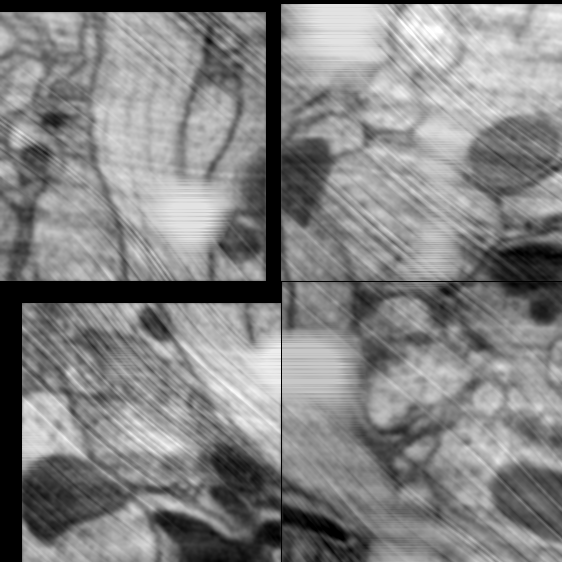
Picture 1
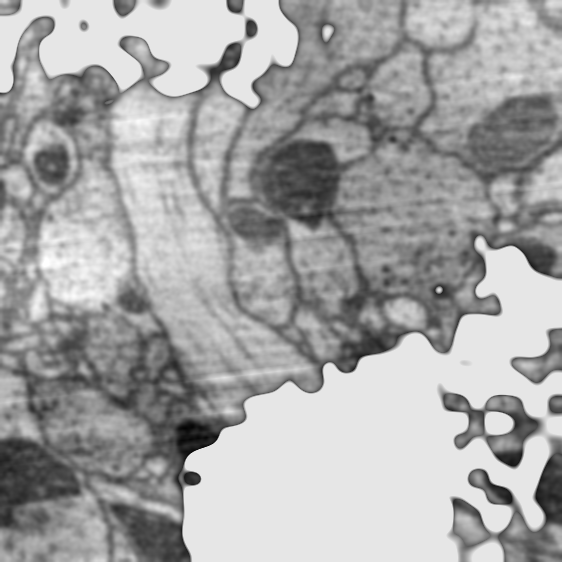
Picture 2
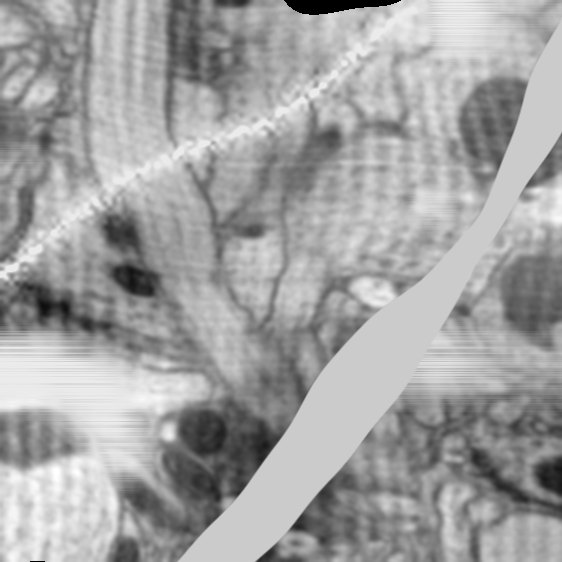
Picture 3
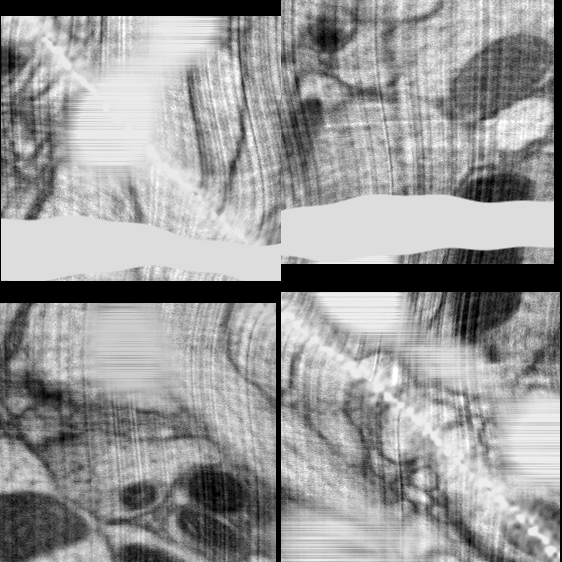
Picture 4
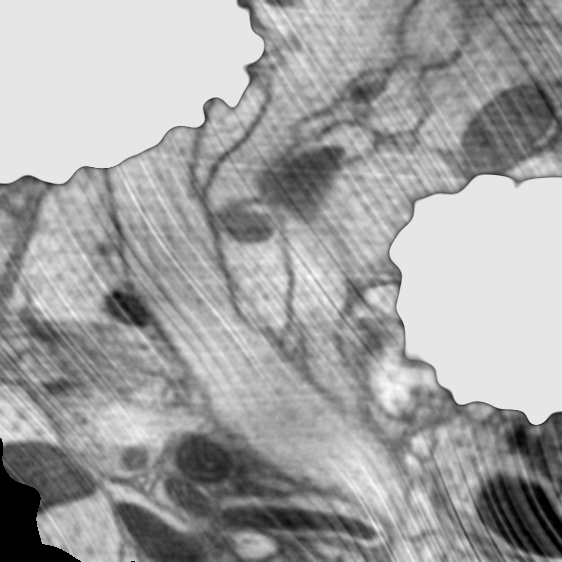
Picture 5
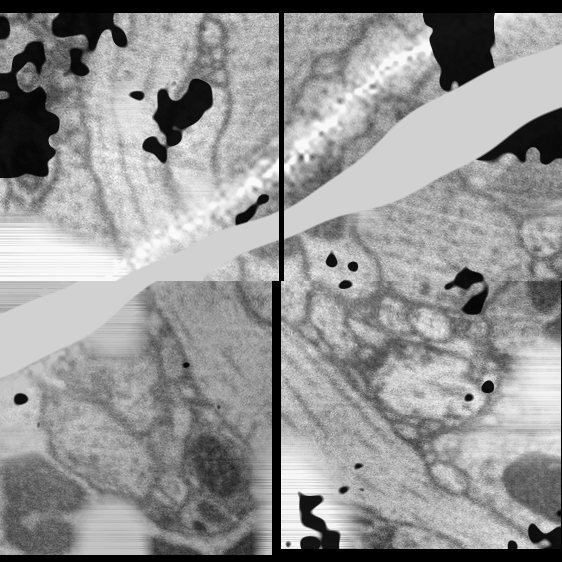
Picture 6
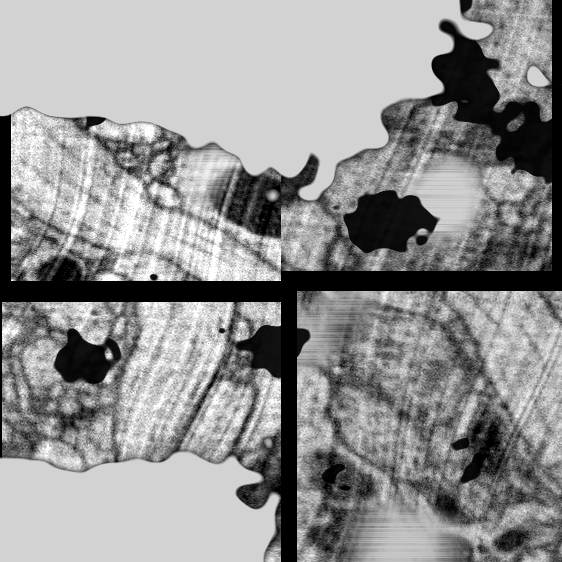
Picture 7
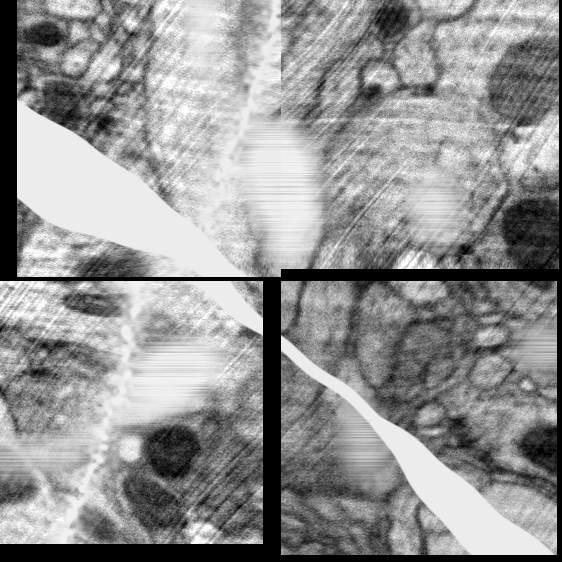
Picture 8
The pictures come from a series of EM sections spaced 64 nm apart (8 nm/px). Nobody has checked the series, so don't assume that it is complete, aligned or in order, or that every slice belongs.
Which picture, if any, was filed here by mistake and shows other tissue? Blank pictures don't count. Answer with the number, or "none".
none

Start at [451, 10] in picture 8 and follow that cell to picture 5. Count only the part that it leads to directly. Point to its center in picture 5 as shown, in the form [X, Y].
[434, 27]

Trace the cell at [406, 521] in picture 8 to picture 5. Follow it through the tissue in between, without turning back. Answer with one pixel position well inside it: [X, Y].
[422, 513]

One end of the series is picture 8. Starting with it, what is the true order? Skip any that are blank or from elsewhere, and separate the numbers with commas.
8, 3, 4, 5, 1, 2, 6, 7

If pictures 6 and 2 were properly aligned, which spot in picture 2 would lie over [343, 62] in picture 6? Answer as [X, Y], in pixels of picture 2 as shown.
[366, 77]

